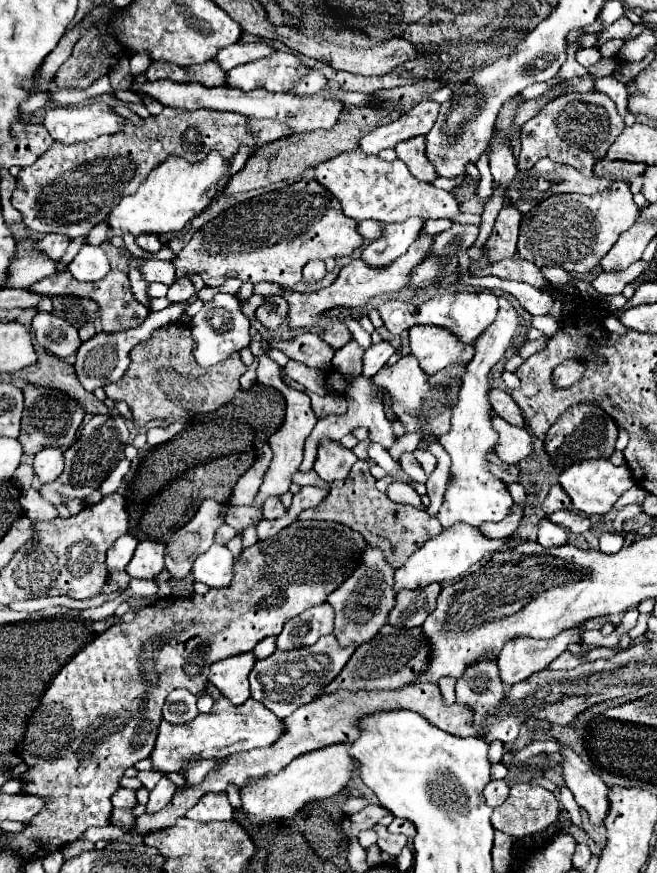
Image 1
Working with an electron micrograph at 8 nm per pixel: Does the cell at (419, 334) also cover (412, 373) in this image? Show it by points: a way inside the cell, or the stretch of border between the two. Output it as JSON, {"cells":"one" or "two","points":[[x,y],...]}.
{"cells":"two","points":[[410,354],[416,357],[423,371],[429,375],[434,375],[441,369],[456,362],[467,364]]}

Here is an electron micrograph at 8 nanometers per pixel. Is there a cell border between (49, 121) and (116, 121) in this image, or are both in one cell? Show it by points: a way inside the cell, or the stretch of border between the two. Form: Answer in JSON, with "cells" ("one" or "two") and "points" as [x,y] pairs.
{"cells":"one","points":[[82,119]]}

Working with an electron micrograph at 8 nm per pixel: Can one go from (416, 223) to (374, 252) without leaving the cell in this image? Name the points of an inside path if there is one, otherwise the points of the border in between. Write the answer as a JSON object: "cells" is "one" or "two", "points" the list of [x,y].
{"cells":"one","points":[[409,231],[386,256]]}

